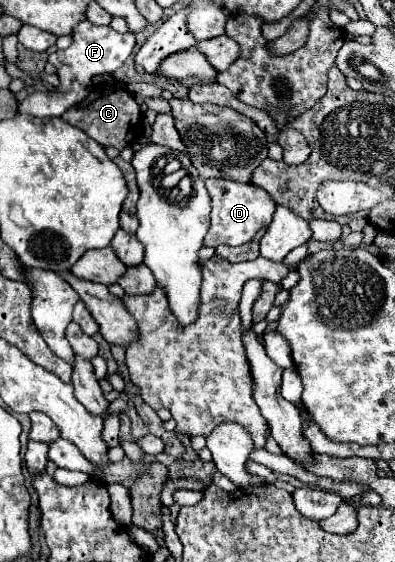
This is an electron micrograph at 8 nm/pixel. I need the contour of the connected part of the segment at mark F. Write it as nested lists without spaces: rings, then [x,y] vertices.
[[[81,20],[73,28],[73,44],[65,50],[57,50],[49,54],[49,62],[57,68],[57,76],[61,84],[53,91],[34,92],[19,104],[19,114],[29,114],[37,118],[53,118],[61,116],[67,108],[77,104],[77,100],[83,100],[89,94],[91,78],[97,74],[115,72],[123,66],[123,62],[129,58],[136,46],[135,34],[127,32],[119,34],[111,26],[97,26],[89,20]]]

